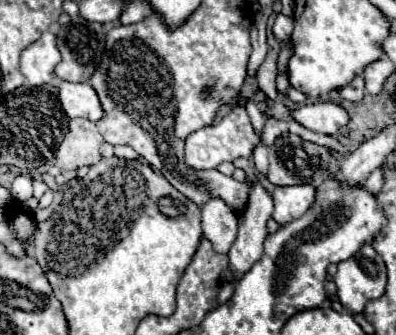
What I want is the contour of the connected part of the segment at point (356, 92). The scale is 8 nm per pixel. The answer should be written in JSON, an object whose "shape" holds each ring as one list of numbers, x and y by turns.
{"shape":[[356,77,348,87,340,89,338,93,340,93,346,101,362,101,364,95,366,95,366,91,364,91,364,79,362,79,362,77]]}

